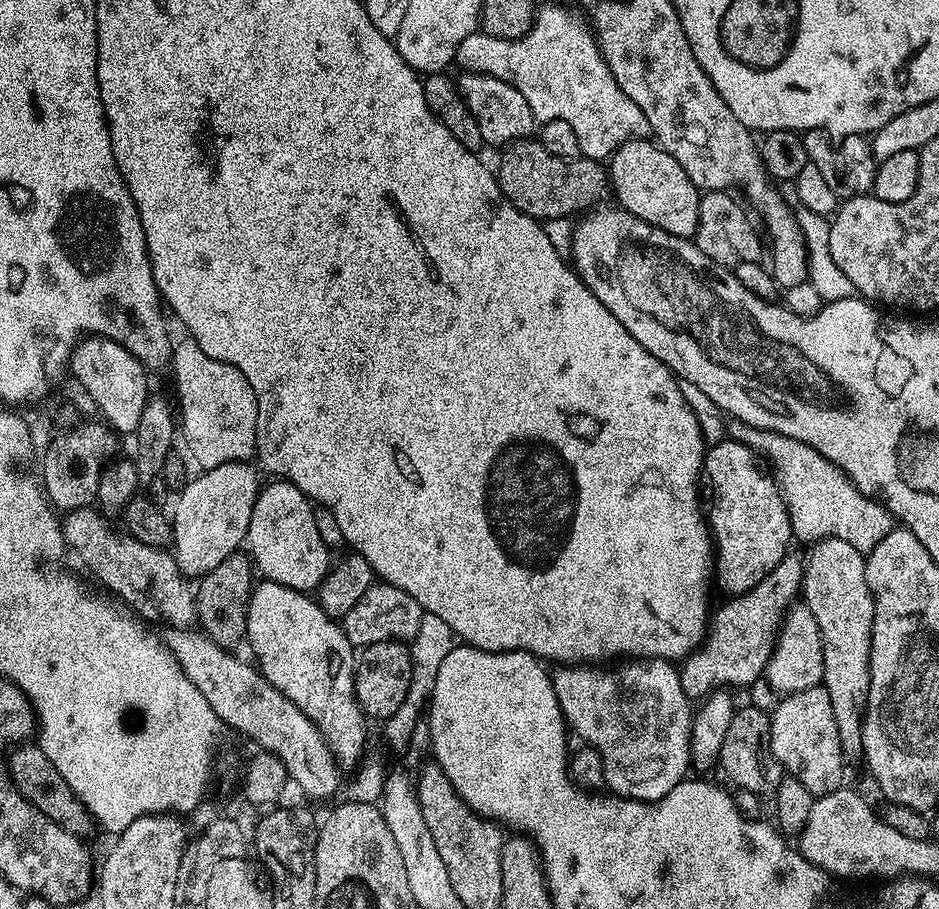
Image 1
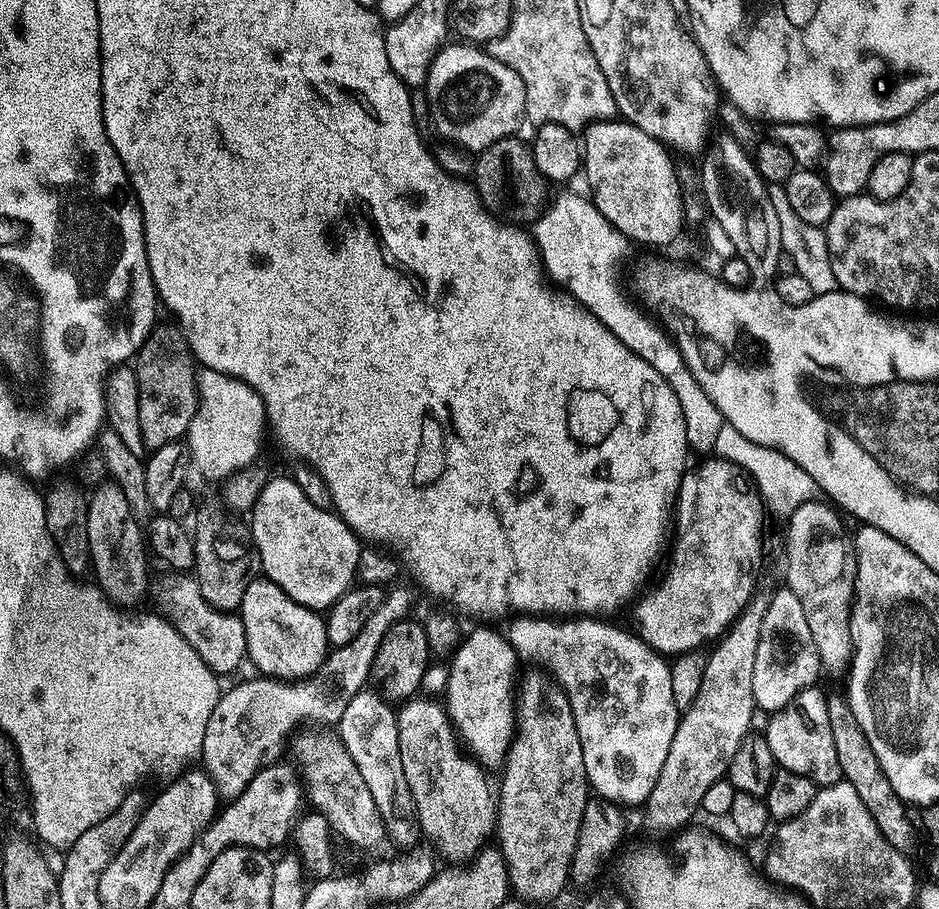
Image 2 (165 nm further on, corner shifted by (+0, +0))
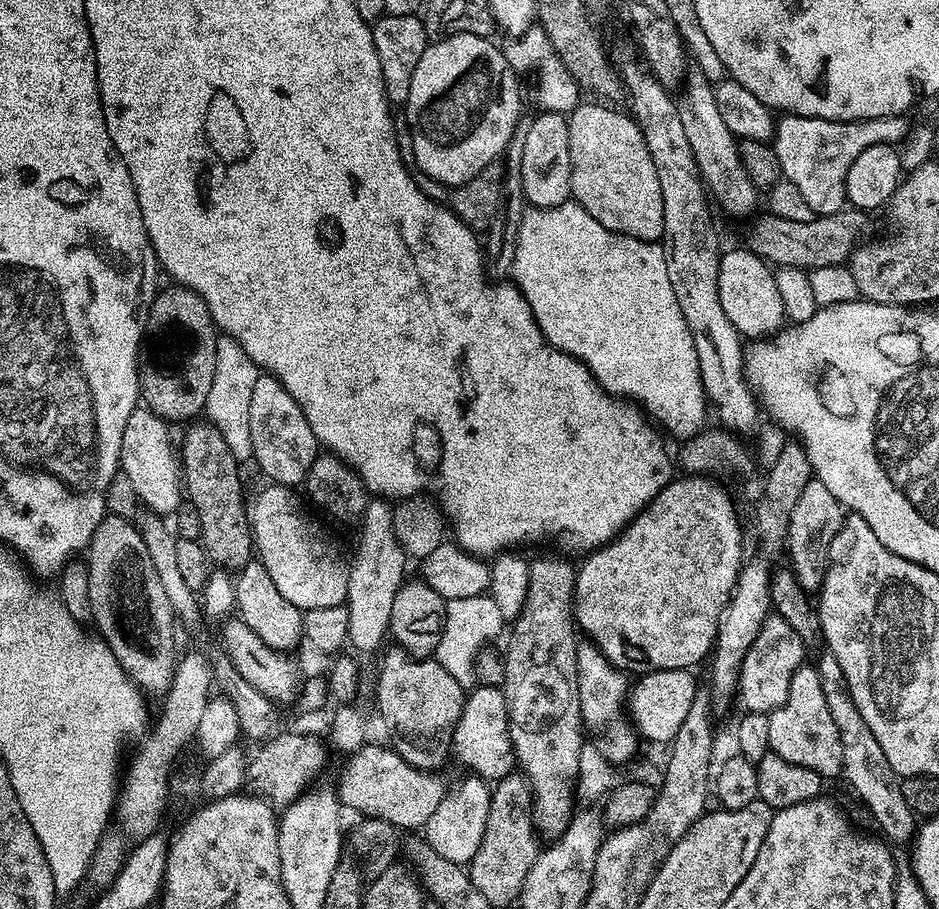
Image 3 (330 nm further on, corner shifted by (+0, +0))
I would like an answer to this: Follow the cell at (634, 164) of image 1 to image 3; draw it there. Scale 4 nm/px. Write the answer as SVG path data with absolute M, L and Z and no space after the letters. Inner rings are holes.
M581 102L568 116L570 130L570 166L572 167L571 199L588 211L590 218L598 218L606 230L614 230L623 236L639 240L659 241L664 234L662 214L662 186L658 186L658 170L654 170L654 158L646 150L642 130L627 111L615 112L615 107L604 102Z

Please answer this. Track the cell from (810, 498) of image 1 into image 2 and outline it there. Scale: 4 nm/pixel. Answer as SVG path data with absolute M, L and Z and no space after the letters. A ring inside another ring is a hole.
M724 423L722 429L718 430L718 438L715 439L712 452L721 460L728 460L736 464L748 475L755 489L760 494L760 499L764 501L769 509L772 508L781 518L787 518L798 510L808 500L817 495L818 489L814 478L798 466L798 462L790 462L786 454L774 450L770 446L758 446L758 442L750 442L750 438L742 438L734 426Z

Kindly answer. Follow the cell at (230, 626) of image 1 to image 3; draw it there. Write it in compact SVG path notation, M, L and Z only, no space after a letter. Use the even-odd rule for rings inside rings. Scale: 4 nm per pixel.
M192 422L184 432L184 445L179 445L178 459L182 465L182 488L186 500L196 511L200 523L198 539L209 561L224 570L239 570L253 559L254 541L246 500L240 494L238 462L230 454L225 439L213 424Z

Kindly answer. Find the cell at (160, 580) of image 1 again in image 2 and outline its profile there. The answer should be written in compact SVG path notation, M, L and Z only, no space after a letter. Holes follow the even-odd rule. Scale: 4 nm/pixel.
M180 578L176 589L172 592L172 600L181 608L178 627L180 633L194 646L194 650L210 666L210 670L217 674L232 672L248 655L246 646L246 630L242 626L239 615L235 611L215 608L202 596L202 590L195 578Z

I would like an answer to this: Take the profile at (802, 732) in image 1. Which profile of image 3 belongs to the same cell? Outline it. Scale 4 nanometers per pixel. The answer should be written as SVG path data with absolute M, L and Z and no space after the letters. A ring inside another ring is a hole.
M801 666L790 680L790 694L786 694L786 702L778 706L778 710L767 713L770 722L770 750L778 754L778 758L786 758L794 766L804 766L806 770L814 770L825 778L839 777L843 773L842 738L838 726L834 726L834 718L830 714L830 706L826 706L826 694L822 694L820 673L812 666Z

